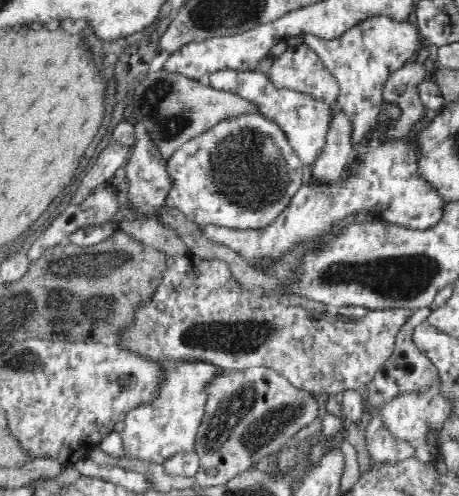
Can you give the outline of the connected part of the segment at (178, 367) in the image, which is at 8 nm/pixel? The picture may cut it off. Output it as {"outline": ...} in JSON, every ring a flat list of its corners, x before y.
{"outline":[[182,357,161,365,157,376,157,392,149,401,124,414,124,430,120,433,121,454,144,464,166,464,180,452,195,450,196,438,208,400,210,388,226,368,202,357]]}

